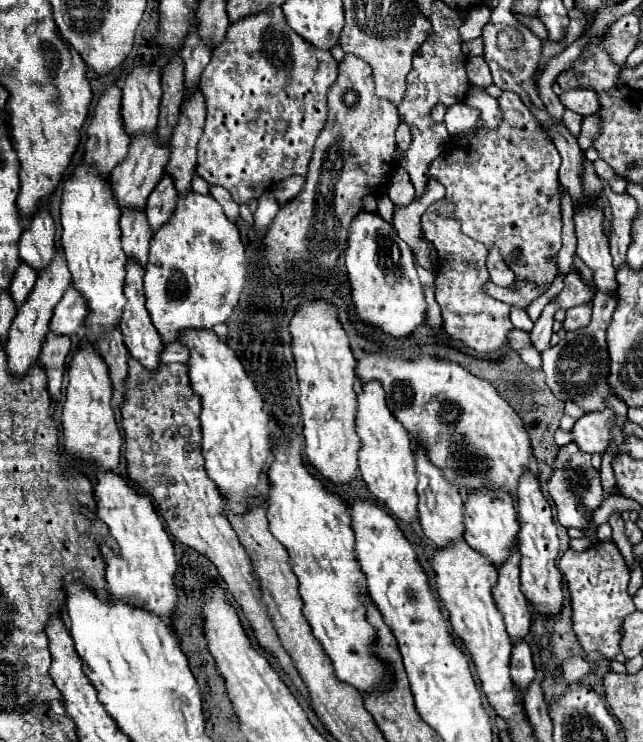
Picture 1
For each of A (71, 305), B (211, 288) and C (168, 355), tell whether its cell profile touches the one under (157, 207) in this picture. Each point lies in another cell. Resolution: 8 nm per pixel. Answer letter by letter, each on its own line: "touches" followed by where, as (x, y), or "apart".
A: apart
B: touches (170, 217)
C: apart

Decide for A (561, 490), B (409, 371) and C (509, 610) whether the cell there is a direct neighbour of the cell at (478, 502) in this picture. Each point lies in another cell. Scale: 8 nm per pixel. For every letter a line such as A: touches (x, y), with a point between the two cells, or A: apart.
A: apart
B: touches (490, 491)
C: touches (507, 558)

